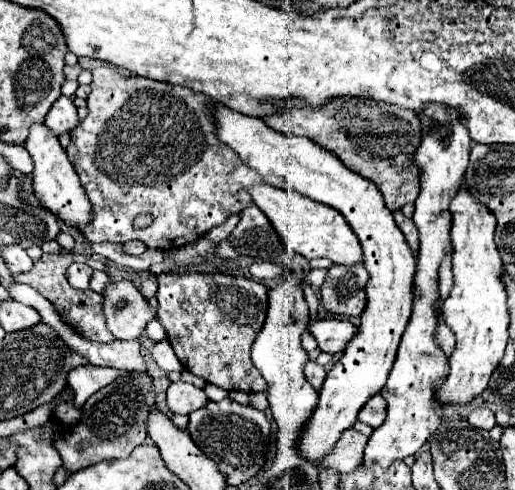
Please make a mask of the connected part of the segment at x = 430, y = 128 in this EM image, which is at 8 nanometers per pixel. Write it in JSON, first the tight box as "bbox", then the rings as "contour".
{"bbox":[363,103,471,467],"contour":[[[427,103],[419,113],[419,119],[421,119],[421,143],[413,153],[413,161],[419,169],[419,181],[421,181],[421,191],[415,201],[415,213],[413,213],[413,221],[419,229],[419,239],[421,239],[417,273],[415,273],[415,301],[389,379],[381,389],[381,395],[387,401],[387,419],[369,437],[369,443],[365,447],[365,457],[363,457],[365,465],[379,463],[381,467],[389,467],[397,459],[415,455],[429,439],[429,435],[437,431],[443,417],[443,409],[433,407],[433,391],[437,389],[437,383],[445,379],[445,371],[447,371],[447,357],[437,347],[437,343],[433,343],[433,331],[437,329],[439,323],[435,301],[439,297],[437,291],[439,263],[453,249],[449,237],[451,231],[449,201],[457,193],[457,187],[465,175],[469,151],[471,151],[471,137],[469,137],[469,129],[461,123],[459,113],[451,107],[443,107],[439,103]]]}

